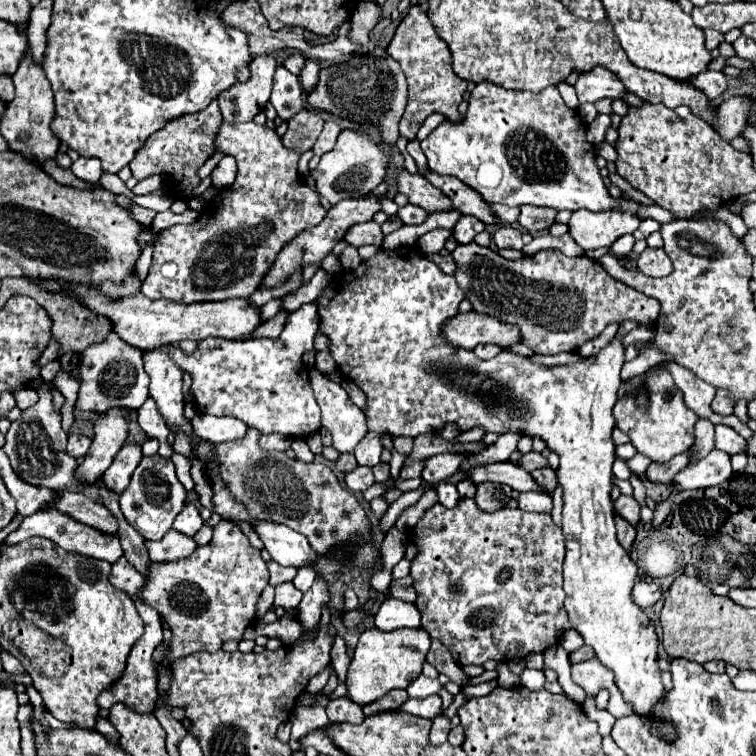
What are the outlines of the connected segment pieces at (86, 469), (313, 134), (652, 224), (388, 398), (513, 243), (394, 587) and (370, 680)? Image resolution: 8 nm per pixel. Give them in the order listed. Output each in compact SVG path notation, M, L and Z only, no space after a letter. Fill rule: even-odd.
M109 408L107 412L93 412L93 444L85 454L83 464L77 468L79 478L93 484L103 472L111 466L115 454L127 440L129 432L129 410L127 408Z
M303 108L287 124L288 129L283 136L283 144L297 152L307 152L309 148L313 148L315 140L319 138L325 122L317 112Z
M645 218L645 220L641 220L641 224L639 224L639 228L633 232L633 236L635 236L635 240L641 240L641 238L647 238L651 232L655 232L655 230L659 230L659 228L661 228L659 222L655 222L655 220L651 220L651 218Z
M381 248L373 258L369 260L363 260L359 264L357 270L351 270L351 272L343 272L339 274L339 278L335 276L333 282L325 288L325 292L317 298L317 308L319 308L319 318L321 318L321 328L323 332L329 336L331 340L331 356L335 358L339 370L355 380L359 384L359 388L367 394L367 400L369 400L369 406L365 410L367 414L367 424L369 424L369 434L365 436L365 440L361 440L355 448L355 458L359 464L363 466L375 466L379 462L379 456L381 456L381 434L387 432L391 434L393 438L395 436L419 436L419 434L425 434L425 432L431 432L431 430L441 430L445 422L457 422L463 430L471 430L475 426L483 426L487 432L517 432L517 430L523 430L527 436L539 436L547 442L547 446L559 454L561 462L559 462L559 468L557 468L557 478L559 478L559 484L563 488L563 534L565 534L565 548L567 548L567 554L565 554L565 562L563 562L563 576L565 576L565 582L563 582L563 590L567 594L567 600L565 600L565 608L569 612L569 624L571 628L575 628L585 644L589 644L599 662L605 664L607 668L611 668L615 672L615 680L617 680L617 686L625 698L625 702L633 704L635 708L635 714L649 714L651 706L657 704L663 696L665 696L665 690L663 690L663 684L661 684L661 672L659 672L659 666L655 662L657 658L657 634L655 634L655 626L653 622L649 620L649 616L633 602L631 598L631 590L633 590L633 584L637 580L637 566L635 562L629 558L629 554L623 550L623 546L617 542L617 532L615 532L615 512L613 512L613 500L611 500L611 486L613 486L613 472L611 472L611 466L615 462L615 446L613 446L613 440L611 440L611 430L615 428L615 418L613 418L613 406L617 402L617 388L621 384L621 378L619 378L619 372L621 372L621 366L623 366L623 346L621 346L621 340L619 338L613 338L597 356L591 356L589 360L585 362L579 362L579 364L567 364L567 366L553 366L553 368L547 368L547 366L537 366L537 364L531 364L525 356L517 356L517 354L511 354L511 352L501 352L497 354L493 360L479 360L473 352L469 350L459 350L459 348L453 348L449 344L445 344L445 340L441 340L439 336L439 328L441 324L449 318L449 316L455 316L457 314L457 306L459 302L465 298L465 294L461 292L459 284L455 282L453 276L445 274L437 264L433 264L431 260L423 258L423 256L409 256L405 260L401 260L401 268L399 268L399 260L395 264L395 250L385 250Z
M499 226L499 230L493 234L493 240L497 248L515 248L515 250L523 248L521 230L517 226Z
M401 578L401 580L393 580L389 586L389 594L391 598L399 598L405 602L415 602L415 592L413 592L413 584L411 578Z
M369 628L361 634L355 654L347 672L347 696L365 706L383 698L393 688L407 688L419 674L425 664L427 652L431 648L431 636L423 628L397 628L383 632L379 628Z

